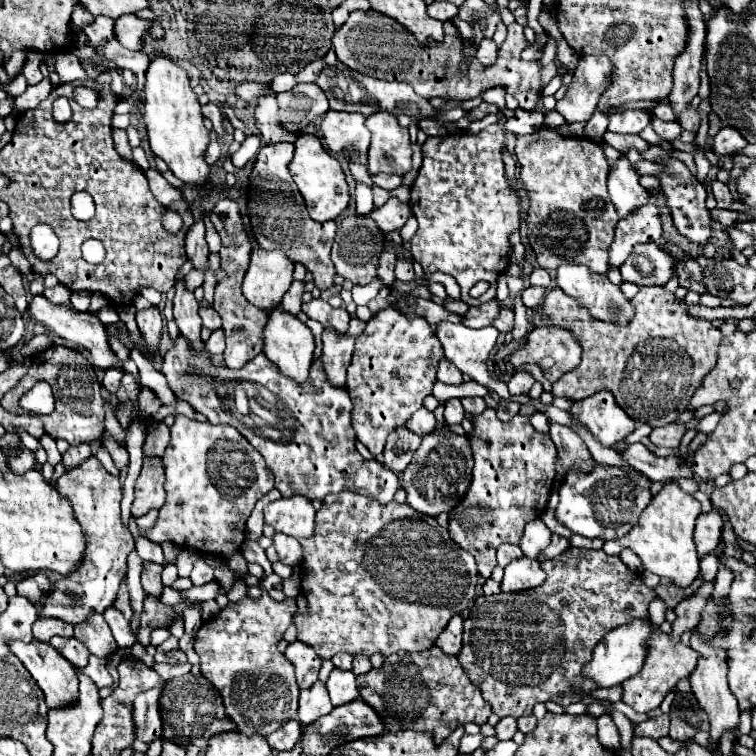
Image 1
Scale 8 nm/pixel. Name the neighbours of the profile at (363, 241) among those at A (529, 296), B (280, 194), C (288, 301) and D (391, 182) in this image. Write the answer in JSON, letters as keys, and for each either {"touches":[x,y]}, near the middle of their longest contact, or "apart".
{"A":"apart","B":{"touches":[331,250]},"C":"apart","D":"apart"}

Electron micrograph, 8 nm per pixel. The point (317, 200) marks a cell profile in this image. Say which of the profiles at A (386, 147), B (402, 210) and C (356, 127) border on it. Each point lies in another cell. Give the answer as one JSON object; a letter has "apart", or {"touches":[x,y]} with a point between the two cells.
{"A":"apart","B":"apart","C":{"touches":[324,144]}}

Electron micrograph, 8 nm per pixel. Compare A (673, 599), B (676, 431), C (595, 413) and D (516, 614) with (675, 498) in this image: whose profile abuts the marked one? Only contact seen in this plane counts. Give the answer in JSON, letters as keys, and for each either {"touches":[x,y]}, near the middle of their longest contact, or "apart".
{"A":{"touches":[678,586]},"B":"apart","C":"apart","D":{"touches":[609,554]}}

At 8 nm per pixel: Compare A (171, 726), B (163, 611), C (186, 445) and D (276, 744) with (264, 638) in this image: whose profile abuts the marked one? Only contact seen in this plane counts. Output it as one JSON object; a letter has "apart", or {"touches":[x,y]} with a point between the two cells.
{"A":{"touches":[221,700]},"B":"apart","C":{"touches":[237,600]},"D":{"touches":[281,726]}}

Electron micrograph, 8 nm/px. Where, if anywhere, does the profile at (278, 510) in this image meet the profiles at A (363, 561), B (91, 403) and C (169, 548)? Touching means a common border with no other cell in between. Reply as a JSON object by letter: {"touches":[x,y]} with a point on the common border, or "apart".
{"A":{"touches":[313,530]},"B":"apart","C":"apart"}

